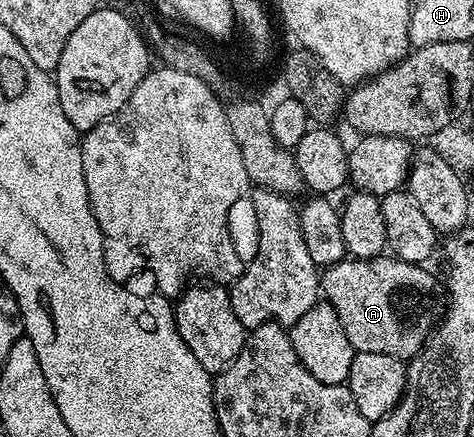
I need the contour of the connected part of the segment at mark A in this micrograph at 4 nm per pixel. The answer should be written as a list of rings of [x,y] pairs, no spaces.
[[[394,256],[348,257],[326,267],[321,274],[321,294],[337,312],[345,336],[356,354],[381,352],[385,356],[410,360],[421,349],[419,306],[427,302],[435,278],[422,265],[403,262]]]

